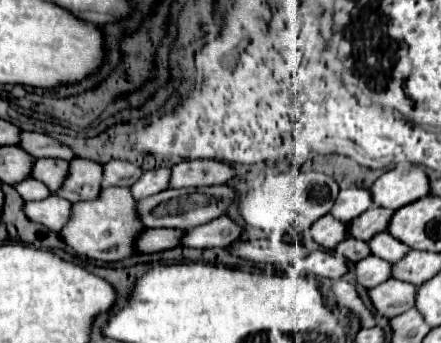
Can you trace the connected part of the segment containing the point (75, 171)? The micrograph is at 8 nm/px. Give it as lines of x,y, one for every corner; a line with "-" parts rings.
74,159
70,161
70,173
58,195
72,203
92,201
102,191
102,173
104,167
100,163
90,159

